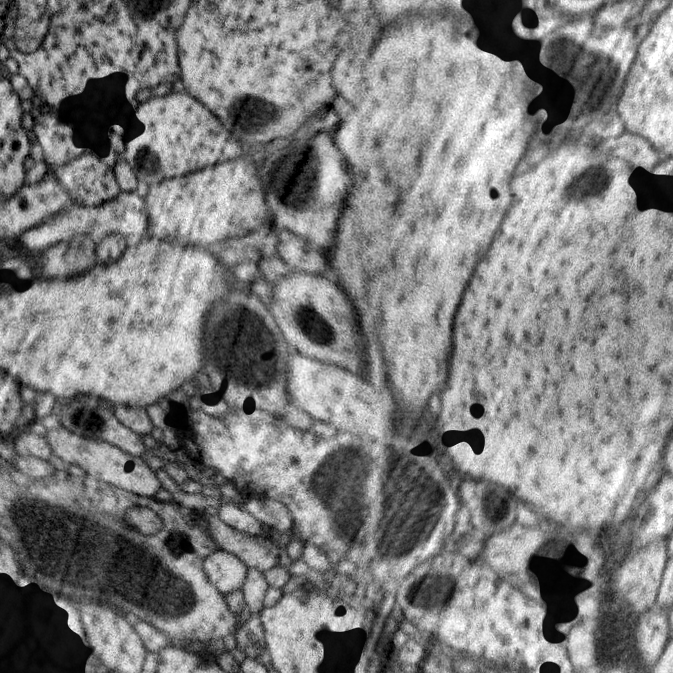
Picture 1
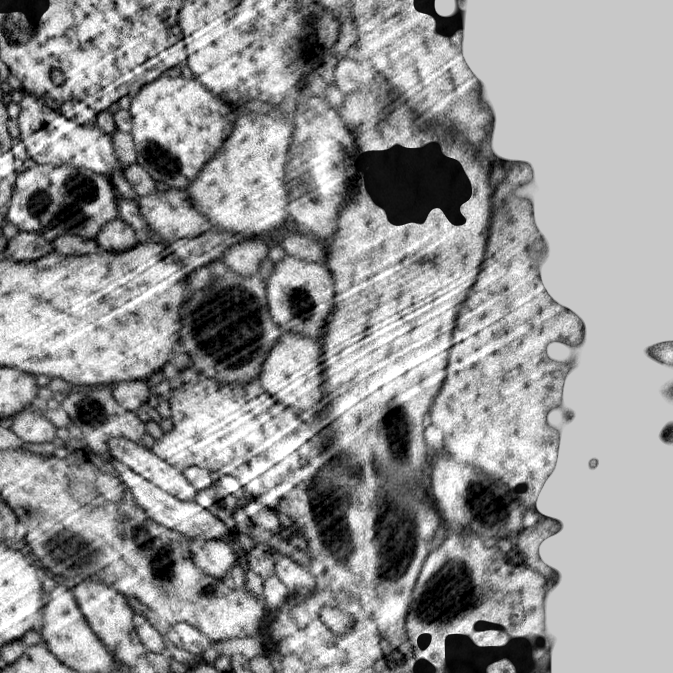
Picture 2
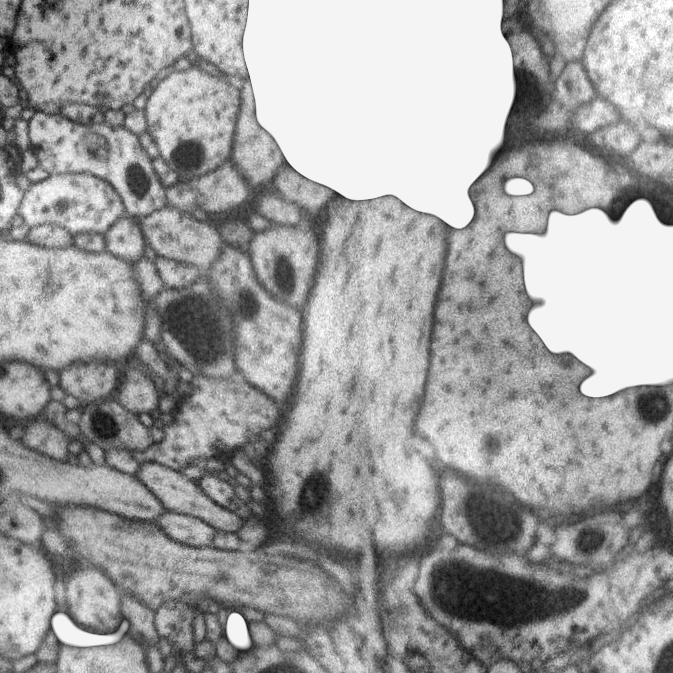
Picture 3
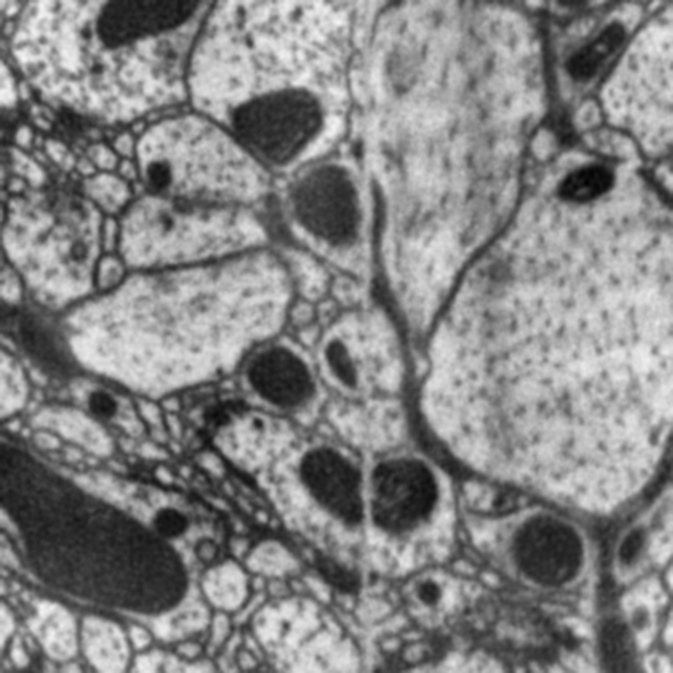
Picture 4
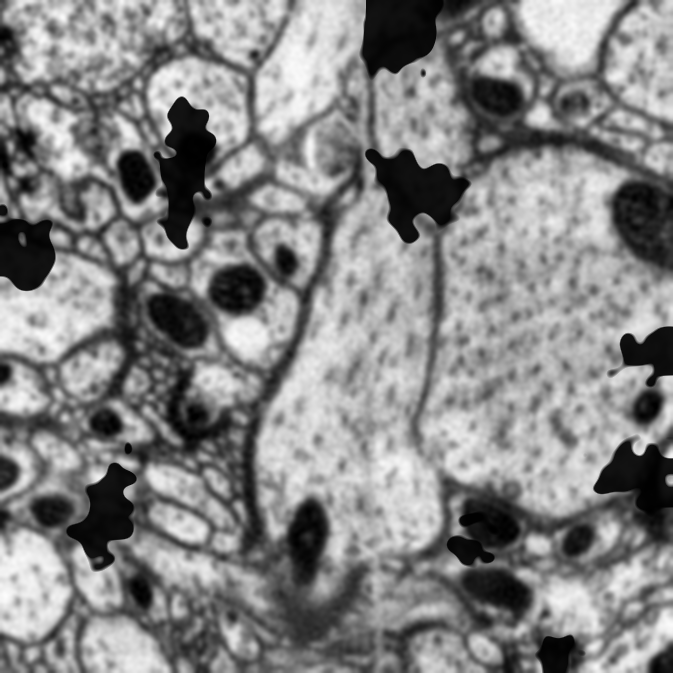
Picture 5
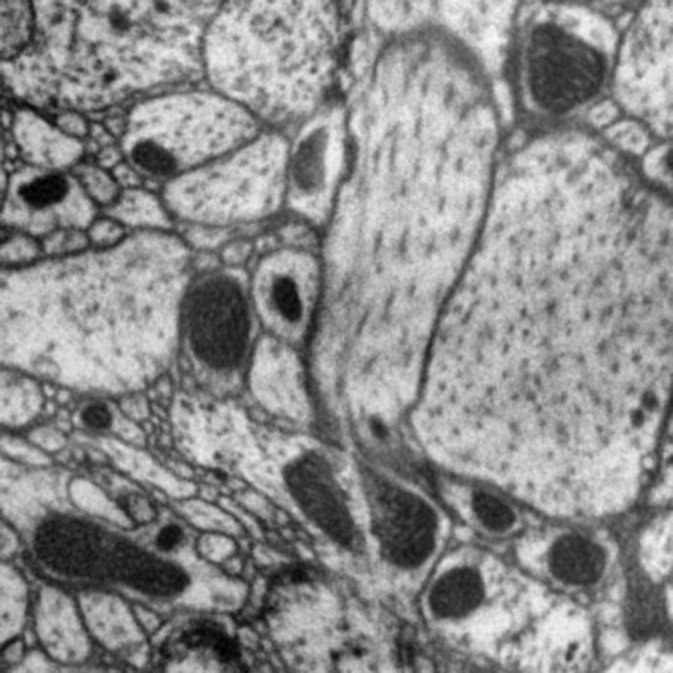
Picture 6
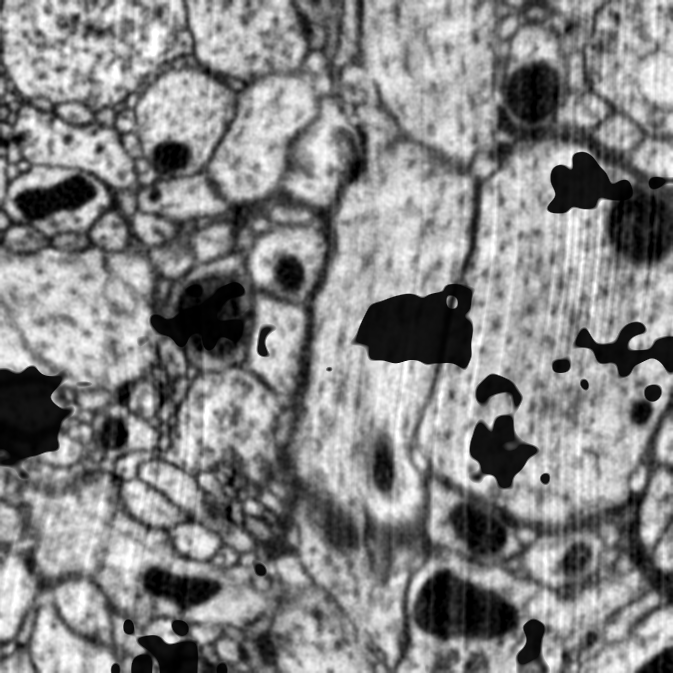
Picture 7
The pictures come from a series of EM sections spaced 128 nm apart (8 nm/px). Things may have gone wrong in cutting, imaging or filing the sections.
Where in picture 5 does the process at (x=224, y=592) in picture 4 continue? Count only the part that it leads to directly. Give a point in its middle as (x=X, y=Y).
(x=182, y=526)

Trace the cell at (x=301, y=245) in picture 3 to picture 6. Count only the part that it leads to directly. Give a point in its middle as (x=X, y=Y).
(x=285, y=287)

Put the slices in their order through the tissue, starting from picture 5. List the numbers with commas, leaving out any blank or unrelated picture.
5, 3, 7, 2, 6, 1, 4

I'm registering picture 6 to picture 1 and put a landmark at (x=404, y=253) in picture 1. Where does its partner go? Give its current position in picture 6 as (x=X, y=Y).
(x=401, y=243)

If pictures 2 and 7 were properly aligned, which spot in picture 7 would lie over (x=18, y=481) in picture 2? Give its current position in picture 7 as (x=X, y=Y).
(x=27, y=499)

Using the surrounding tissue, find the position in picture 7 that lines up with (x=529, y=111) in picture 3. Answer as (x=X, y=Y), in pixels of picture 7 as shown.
(x=529, y=112)

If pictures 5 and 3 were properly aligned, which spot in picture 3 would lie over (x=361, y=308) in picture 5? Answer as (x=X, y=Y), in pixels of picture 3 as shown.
(x=351, y=314)

